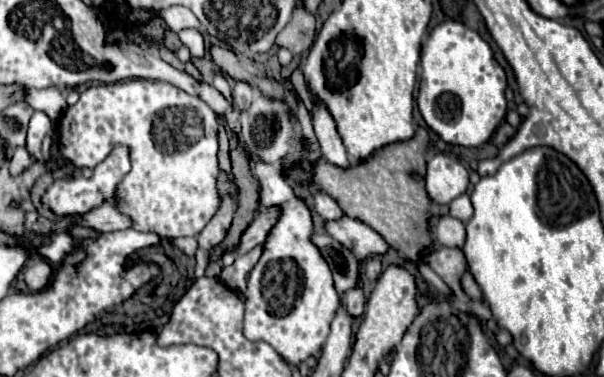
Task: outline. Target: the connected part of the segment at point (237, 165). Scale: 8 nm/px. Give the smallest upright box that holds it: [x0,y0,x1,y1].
[210,149,258,261]

